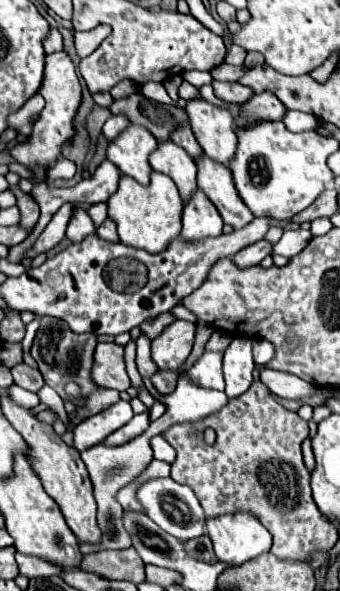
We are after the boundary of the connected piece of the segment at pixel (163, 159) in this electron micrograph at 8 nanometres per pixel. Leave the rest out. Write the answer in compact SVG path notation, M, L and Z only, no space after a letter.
M172 141L160 143L158 149L150 155L150 165L154 171L172 177L184 203L190 201L190 197L198 189L196 163L190 159L186 151L182 151L182 147L178 147Z

